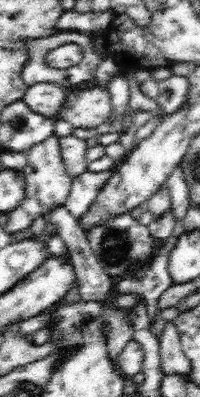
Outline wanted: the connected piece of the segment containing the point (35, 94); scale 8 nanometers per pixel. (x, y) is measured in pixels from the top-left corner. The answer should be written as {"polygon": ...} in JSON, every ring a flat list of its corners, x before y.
{"polygon":[[42,82,29,86,22,99,30,110,54,119,58,116,69,93,68,87]]}

